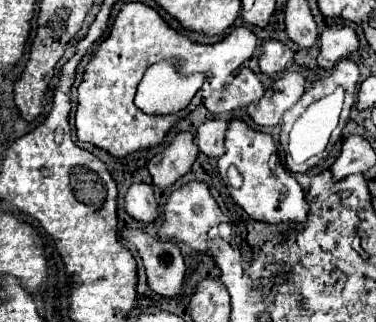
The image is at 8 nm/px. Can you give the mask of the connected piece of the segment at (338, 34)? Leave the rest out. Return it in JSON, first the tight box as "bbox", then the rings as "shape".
{"bbox":[317,26,359,70],"shape":[[[331,26],[319,38],[321,52],[317,56],[317,64],[325,70],[333,68],[341,58],[355,54],[359,48],[357,34],[351,26]]]}

